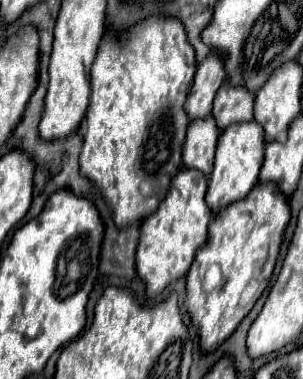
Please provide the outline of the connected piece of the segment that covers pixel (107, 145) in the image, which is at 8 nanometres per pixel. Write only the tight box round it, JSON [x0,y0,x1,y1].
[81,16,195,228]

